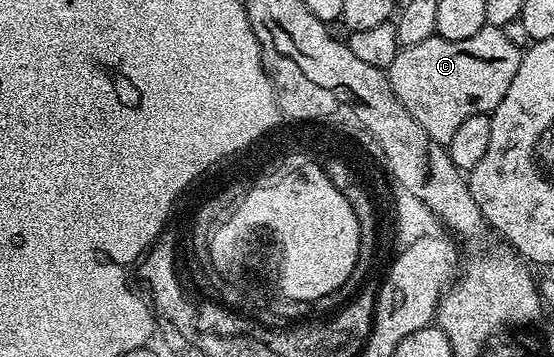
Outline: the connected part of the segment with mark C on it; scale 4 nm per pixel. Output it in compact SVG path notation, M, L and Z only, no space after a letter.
M484 25L470 40L446 40L433 36L422 44L403 47L387 68L388 83L394 96L426 128L430 140L442 147L454 137L456 131L470 116L491 115L506 96L514 72L518 72L521 47L516 47L499 26Z

